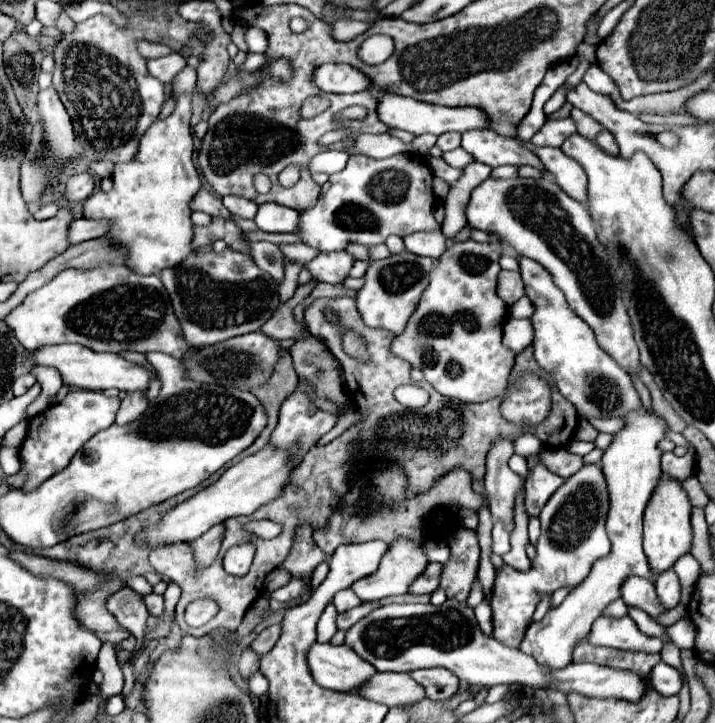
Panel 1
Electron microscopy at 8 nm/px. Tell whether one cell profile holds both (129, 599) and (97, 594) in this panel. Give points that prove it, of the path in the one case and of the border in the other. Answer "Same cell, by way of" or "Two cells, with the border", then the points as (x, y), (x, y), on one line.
Two cells, with the border (123, 585), (119, 591), (108, 597), (105, 604), (107, 610), (112, 616), (115, 616), (123, 629)

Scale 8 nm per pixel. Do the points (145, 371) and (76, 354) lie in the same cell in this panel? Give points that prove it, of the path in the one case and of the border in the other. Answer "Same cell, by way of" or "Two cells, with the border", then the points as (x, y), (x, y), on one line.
Same cell, by way of (110, 370)

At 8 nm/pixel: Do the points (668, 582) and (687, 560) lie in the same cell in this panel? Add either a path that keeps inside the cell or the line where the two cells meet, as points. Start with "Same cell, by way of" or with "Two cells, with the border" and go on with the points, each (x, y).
Two cells, with the border (672, 569), (675, 569), (675, 572), (677, 573), (679, 580), (681, 581), (682, 590), (680, 604)

